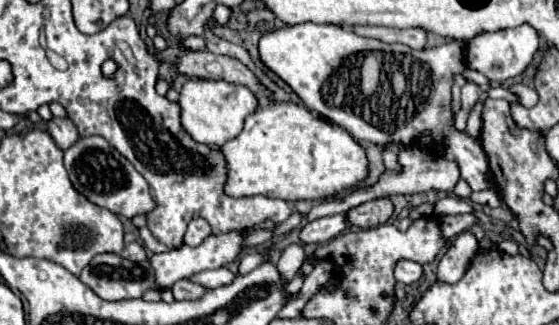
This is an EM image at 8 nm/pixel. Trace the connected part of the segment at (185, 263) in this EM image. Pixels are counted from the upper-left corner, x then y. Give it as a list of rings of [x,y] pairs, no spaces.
[[[242,231],[242,233],[226,233],[226,235],[210,235],[208,239],[204,239],[204,243],[200,243],[198,247],[188,247],[188,245],[182,245],[178,249],[170,249],[170,251],[164,251],[164,253],[154,253],[150,257],[150,263],[156,271],[156,285],[160,289],[164,287],[172,287],[176,281],[180,279],[188,279],[204,269],[218,269],[218,267],[224,267],[228,265],[230,261],[234,261],[238,255],[240,255],[240,245],[242,245],[242,237],[246,235],[248,231]]]

